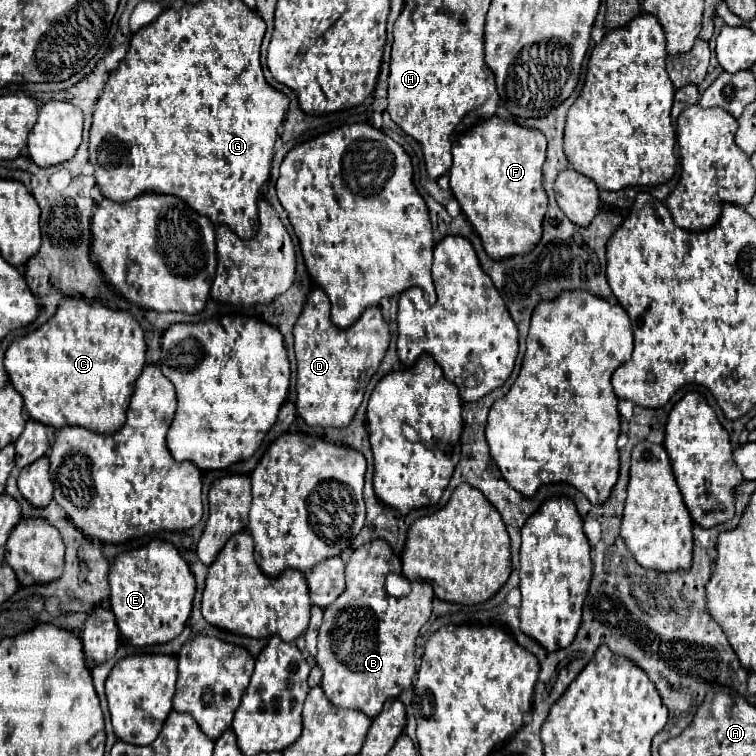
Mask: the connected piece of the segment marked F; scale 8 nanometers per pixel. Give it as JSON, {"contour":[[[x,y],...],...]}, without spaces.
{"contour":[[[492,116],[466,130],[452,148],[454,164],[450,168],[450,190],[458,200],[464,216],[472,222],[482,238],[484,250],[496,260],[524,254],[536,246],[542,236],[542,218],[546,214],[548,198],[542,188],[542,164],[546,160],[546,136],[534,128],[518,126],[512,120]]]}

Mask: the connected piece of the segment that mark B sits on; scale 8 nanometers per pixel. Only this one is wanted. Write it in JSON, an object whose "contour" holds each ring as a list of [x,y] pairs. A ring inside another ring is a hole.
{"contour":[[[374,540],[356,548],[346,562],[346,590],[324,608],[324,622],[318,630],[316,662],[324,672],[324,694],[332,704],[358,708],[370,718],[382,710],[386,700],[398,698],[402,690],[412,686],[414,642],[430,618],[434,598],[430,584],[424,582],[416,582],[410,596],[388,596],[384,578],[390,572],[402,572],[402,564],[388,542]]]}

